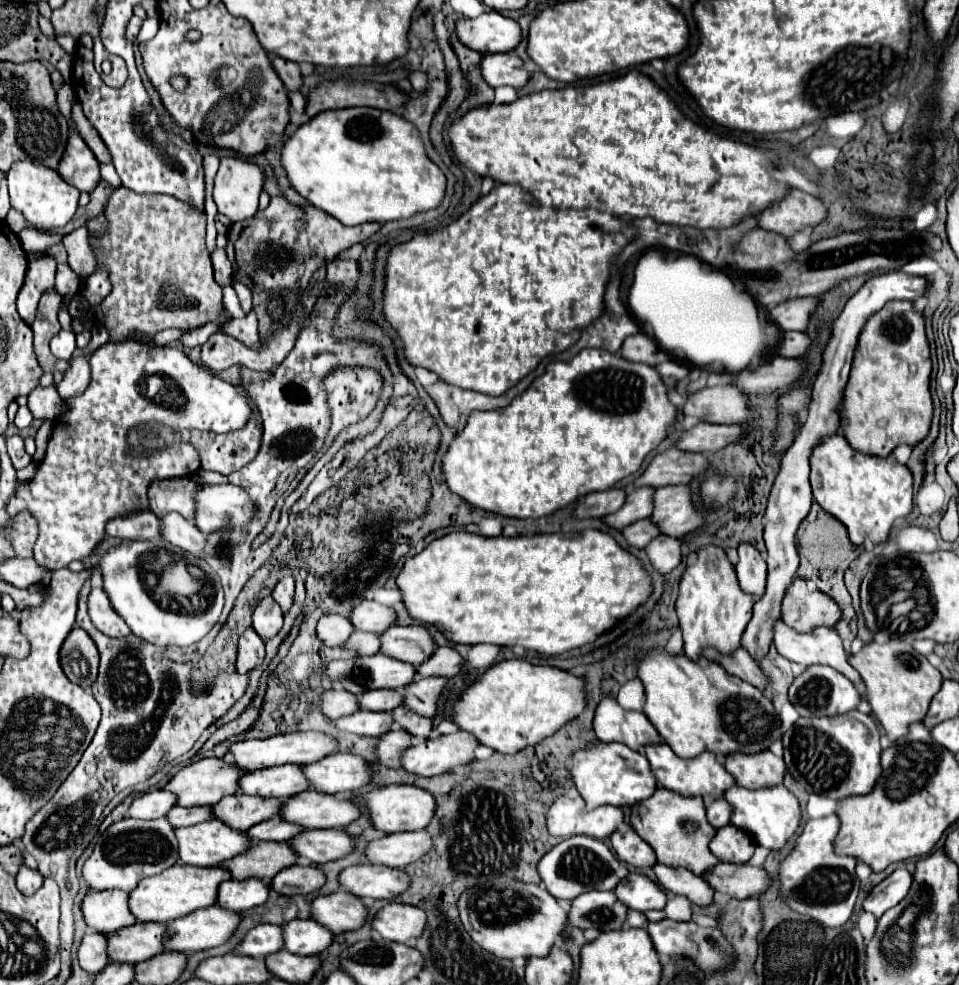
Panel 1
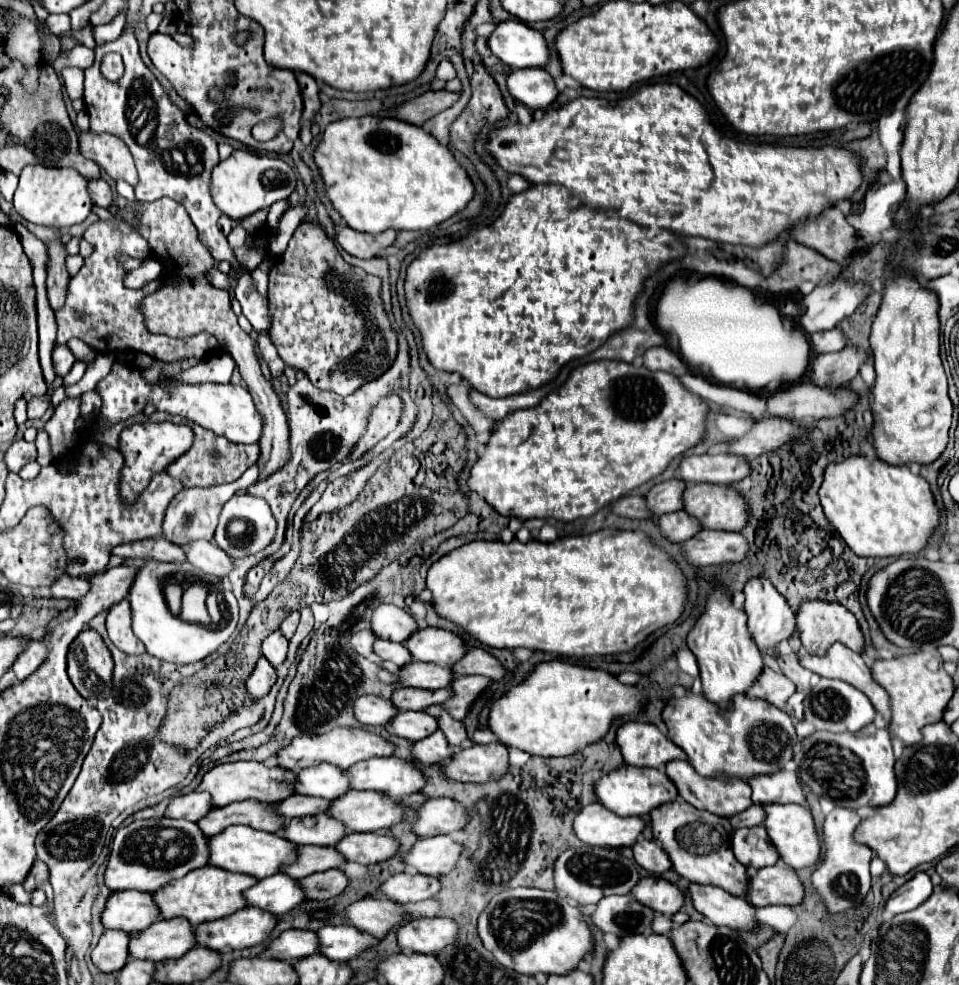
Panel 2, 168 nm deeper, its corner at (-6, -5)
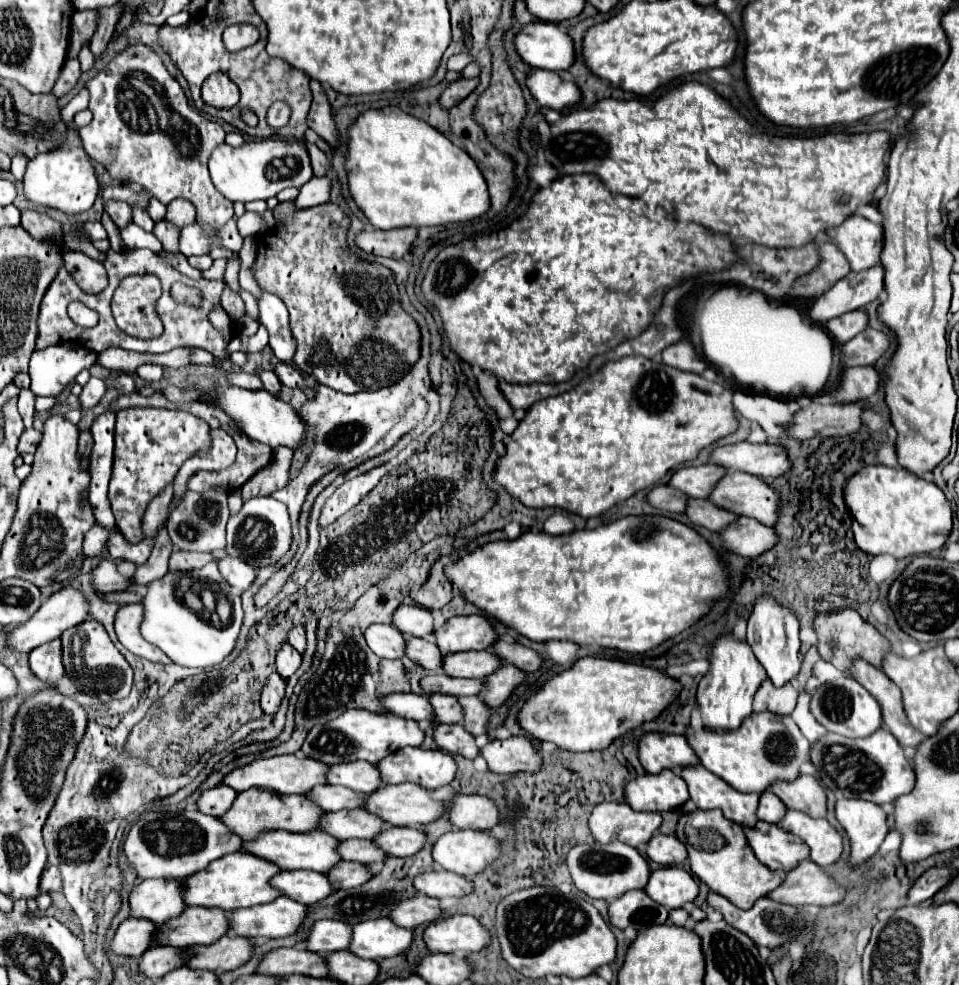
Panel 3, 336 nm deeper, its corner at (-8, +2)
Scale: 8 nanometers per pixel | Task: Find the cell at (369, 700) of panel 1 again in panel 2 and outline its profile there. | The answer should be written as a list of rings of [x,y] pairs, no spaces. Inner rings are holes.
[[[395,689],[391,695],[391,703],[397,707],[397,711],[421,711],[429,705],[439,705],[443,703],[451,691],[447,689],[437,689],[437,691],[427,691],[427,689]]]

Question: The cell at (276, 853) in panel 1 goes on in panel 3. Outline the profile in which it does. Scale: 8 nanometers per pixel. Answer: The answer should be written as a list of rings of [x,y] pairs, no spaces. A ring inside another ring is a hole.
[[[345,840],[339,844],[339,854],[343,860],[355,860],[361,864],[383,862],[387,858],[387,854],[377,848],[373,840]]]

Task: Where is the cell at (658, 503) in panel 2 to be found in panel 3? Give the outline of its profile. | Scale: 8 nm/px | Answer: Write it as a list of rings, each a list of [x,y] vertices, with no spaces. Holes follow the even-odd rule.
[[[703,464],[703,466],[689,466],[681,468],[673,474],[669,486],[685,492],[691,498],[707,498],[713,490],[713,484],[721,480],[725,468],[717,468],[717,464]]]

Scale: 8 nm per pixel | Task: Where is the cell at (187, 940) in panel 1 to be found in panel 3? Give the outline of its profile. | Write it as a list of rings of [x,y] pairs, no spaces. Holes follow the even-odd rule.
[[[287,896],[269,904],[241,908],[231,914],[231,932],[237,936],[283,938],[295,934],[307,916],[307,906]]]

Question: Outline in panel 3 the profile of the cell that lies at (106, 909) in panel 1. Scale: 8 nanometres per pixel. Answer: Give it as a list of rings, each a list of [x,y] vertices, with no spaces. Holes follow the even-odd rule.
[[[143,880],[129,896],[131,916],[147,918],[161,926],[165,920],[179,916],[187,904],[179,880]]]

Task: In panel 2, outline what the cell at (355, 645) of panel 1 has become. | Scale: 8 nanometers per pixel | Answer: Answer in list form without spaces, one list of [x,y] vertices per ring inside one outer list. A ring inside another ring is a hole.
[[[375,639],[373,651],[375,651],[375,655],[381,657],[381,661],[395,663],[397,667],[413,661],[413,657],[407,653],[407,649],[401,643],[393,643],[393,641],[387,641],[387,639]]]

